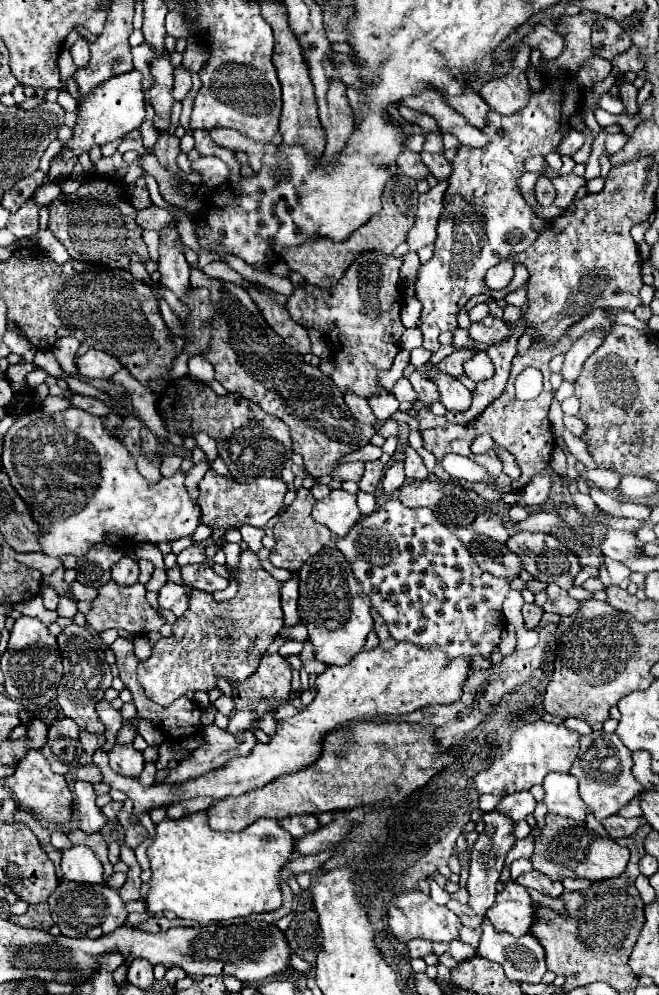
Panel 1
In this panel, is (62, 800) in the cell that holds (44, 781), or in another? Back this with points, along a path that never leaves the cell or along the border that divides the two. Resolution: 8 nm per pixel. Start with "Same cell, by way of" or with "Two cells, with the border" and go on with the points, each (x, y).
Same cell, by way of (56, 789)

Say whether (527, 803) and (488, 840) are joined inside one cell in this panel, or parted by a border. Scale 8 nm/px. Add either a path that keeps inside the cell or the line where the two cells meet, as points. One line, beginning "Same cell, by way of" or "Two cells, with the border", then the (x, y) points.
Two cells, with the border (497, 809), (500, 812), (505, 812), (516, 823)

